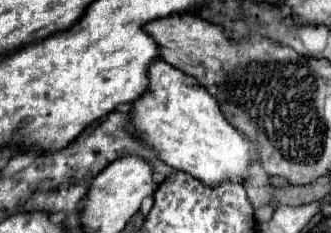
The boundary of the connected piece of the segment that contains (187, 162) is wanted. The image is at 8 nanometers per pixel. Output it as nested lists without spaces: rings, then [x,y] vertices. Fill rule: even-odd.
[[[163,59],[151,63],[149,79],[149,89],[133,103],[131,111],[131,127],[139,139],[149,143],[169,167],[193,175],[207,187],[217,187],[225,181],[247,181],[251,163],[259,161],[259,145],[225,119],[213,95],[191,75],[169,67]]]

